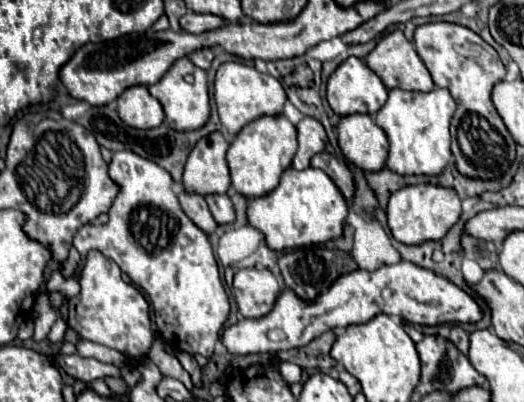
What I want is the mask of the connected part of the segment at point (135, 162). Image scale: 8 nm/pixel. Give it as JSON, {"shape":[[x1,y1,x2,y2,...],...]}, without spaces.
{"shape":[[114,152,112,162,108,166,108,174,112,182,118,186,118,194,108,210,106,224,84,224,76,234,76,248,84,256,88,250,102,250,102,254,114,260,120,270,150,298,150,306,154,310,154,322,158,326,160,336,172,344,176,350,184,350,188,354,202,354,206,358,212,356,214,344,218,340,218,332,228,320,228,296,218,276,218,266,212,254,212,244,208,236,182,212,180,202,172,190,172,176,152,160,138,156,136,152]]}

